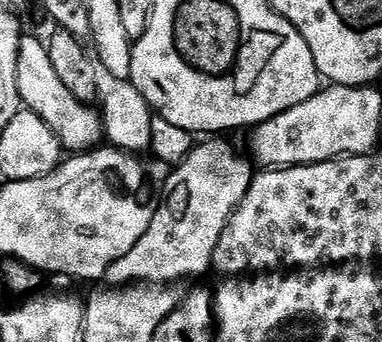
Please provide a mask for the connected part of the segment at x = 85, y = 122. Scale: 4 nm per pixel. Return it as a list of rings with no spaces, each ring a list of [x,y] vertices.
[[[29,35],[22,36],[19,47],[19,95],[22,106],[37,115],[51,129],[60,141],[62,150],[78,154],[92,151],[102,144],[100,112],[92,104],[75,99],[75,95],[67,91],[55,67],[51,67],[46,42]]]

